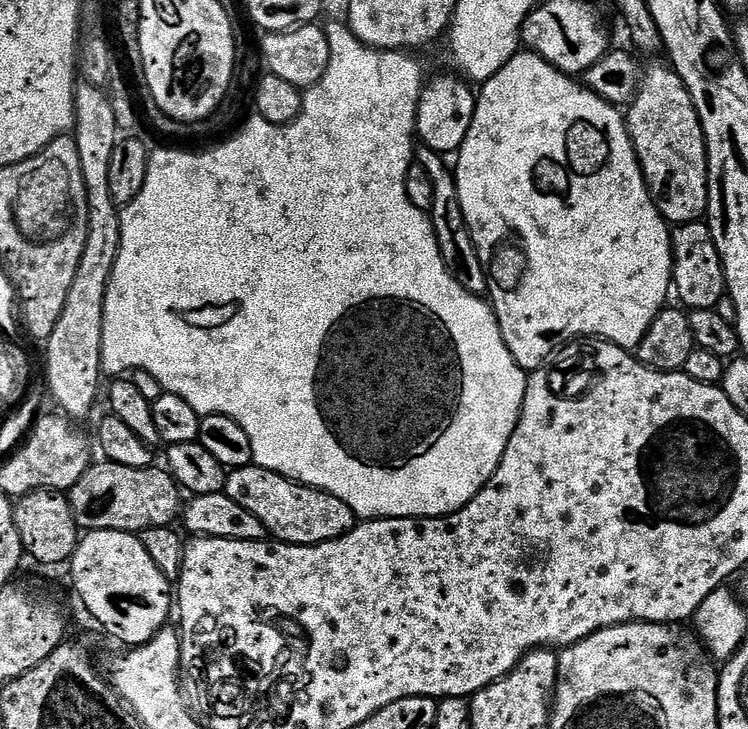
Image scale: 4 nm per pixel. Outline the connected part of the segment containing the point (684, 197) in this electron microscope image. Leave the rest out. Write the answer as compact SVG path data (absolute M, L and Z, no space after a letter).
M667 63L645 67L640 78L640 87L626 112L628 133L636 156L640 160L640 169L644 181L648 184L648 193L656 208L664 215L669 225L688 224L691 220L700 220L708 210L708 147L704 141L702 122L698 110L677 74L675 68Z

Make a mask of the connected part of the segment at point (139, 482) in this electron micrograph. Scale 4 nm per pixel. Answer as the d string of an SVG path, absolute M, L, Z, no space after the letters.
M93 463L70 489L72 513L81 530L114 530L139 534L145 528L167 528L182 512L182 489L163 467L135 468Z

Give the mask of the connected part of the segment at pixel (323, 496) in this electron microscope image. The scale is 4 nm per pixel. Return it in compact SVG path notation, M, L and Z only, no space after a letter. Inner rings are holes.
M249 466L231 469L223 493L234 498L238 506L250 510L250 514L254 514L254 518L258 518L258 522L266 526L269 537L285 544L330 542L334 538L345 536L358 523L354 510L350 510L350 506L346 506L342 498L334 498L334 494L308 488L304 484L295 484L265 468Z

